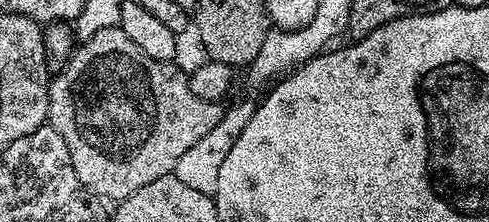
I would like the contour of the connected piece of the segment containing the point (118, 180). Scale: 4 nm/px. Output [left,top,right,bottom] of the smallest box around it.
[47,27,225,200]

